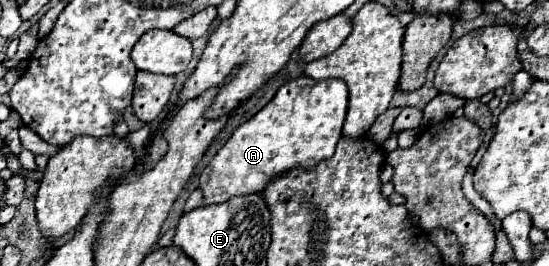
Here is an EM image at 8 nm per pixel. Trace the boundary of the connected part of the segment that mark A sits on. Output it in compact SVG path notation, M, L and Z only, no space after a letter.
M301 75L293 81L287 81L279 87L275 97L249 121L239 125L233 135L227 139L227 143L217 151L217 155L211 159L211 163L203 169L199 177L199 187L203 191L203 203L221 203L235 195L247 195L247 193L261 193L263 187L277 175L303 165L305 169L311 169L317 161L327 159L333 155L335 145L341 137L343 121L347 113L347 85L341 79L323 79L315 81L307 75Z

